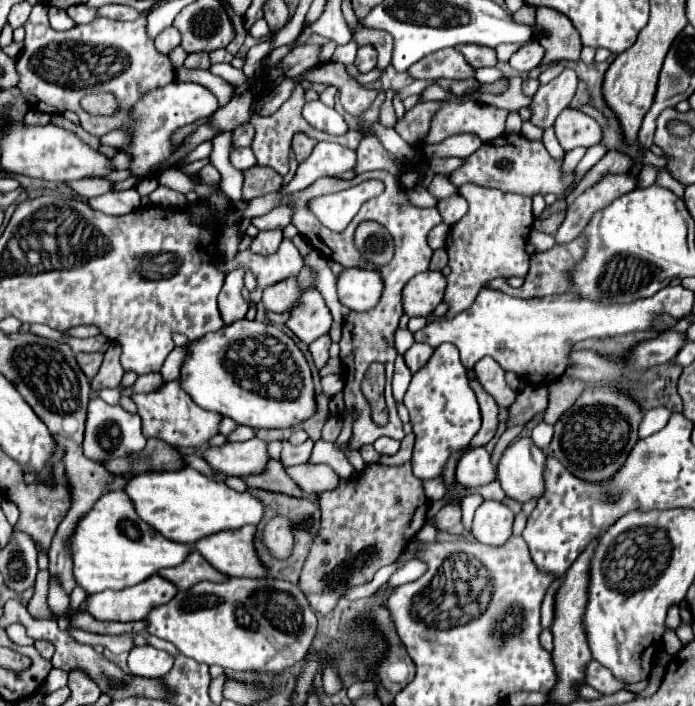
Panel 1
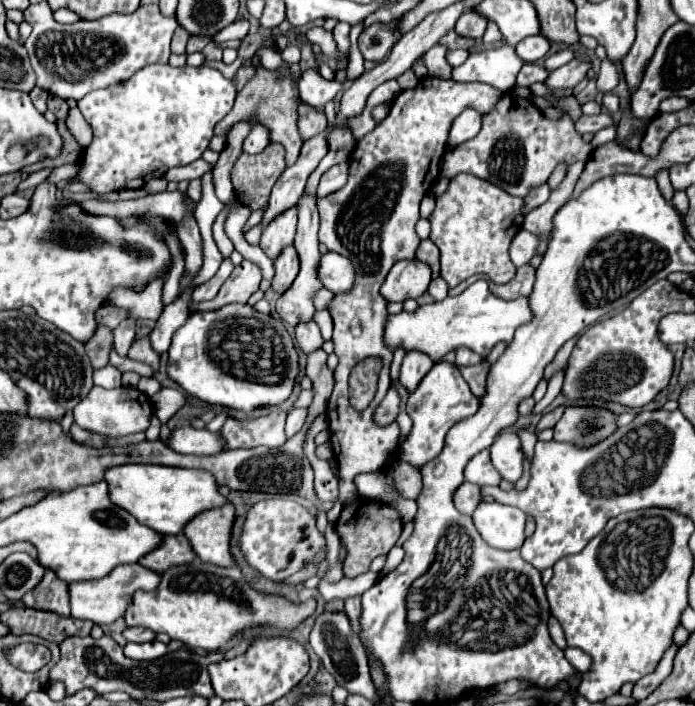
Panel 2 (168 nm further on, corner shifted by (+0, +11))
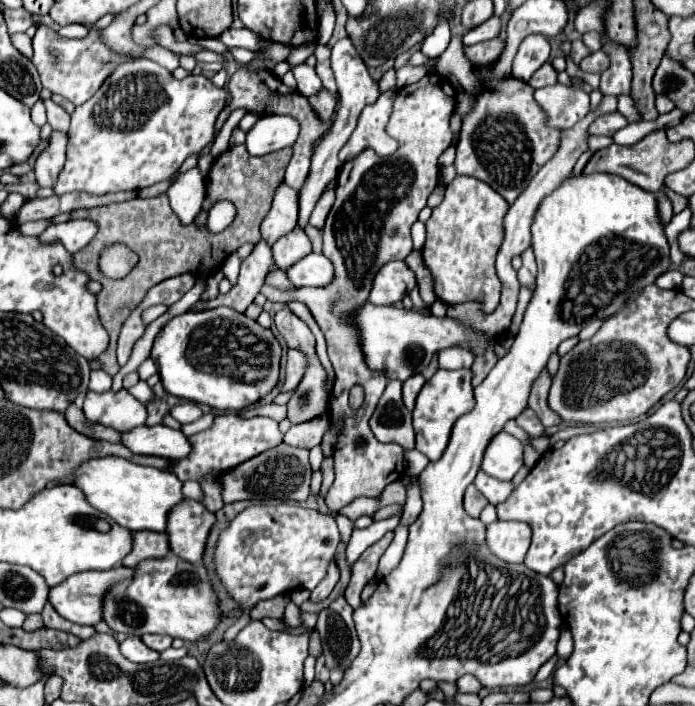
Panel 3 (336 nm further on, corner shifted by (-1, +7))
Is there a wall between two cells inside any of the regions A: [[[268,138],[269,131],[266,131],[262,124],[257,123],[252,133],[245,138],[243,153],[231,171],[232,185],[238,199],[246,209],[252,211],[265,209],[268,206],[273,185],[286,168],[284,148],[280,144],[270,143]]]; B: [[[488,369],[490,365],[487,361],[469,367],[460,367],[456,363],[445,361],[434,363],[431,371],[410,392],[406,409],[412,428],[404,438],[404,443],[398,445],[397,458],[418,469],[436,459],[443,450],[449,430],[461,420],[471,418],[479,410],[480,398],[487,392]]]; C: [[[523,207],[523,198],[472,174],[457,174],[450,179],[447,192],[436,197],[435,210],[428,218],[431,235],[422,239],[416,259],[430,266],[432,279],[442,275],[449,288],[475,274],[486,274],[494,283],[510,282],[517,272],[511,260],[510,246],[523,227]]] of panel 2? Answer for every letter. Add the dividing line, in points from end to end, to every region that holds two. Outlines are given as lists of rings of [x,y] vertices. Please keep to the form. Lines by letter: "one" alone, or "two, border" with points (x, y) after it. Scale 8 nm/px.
A: two, border (269, 142), (258, 153), (243, 152)
B: two, border (459, 366), (457, 368), (460, 375), (468, 388), (479, 399)
C: two, border (429, 237), (439, 250), (440, 274)

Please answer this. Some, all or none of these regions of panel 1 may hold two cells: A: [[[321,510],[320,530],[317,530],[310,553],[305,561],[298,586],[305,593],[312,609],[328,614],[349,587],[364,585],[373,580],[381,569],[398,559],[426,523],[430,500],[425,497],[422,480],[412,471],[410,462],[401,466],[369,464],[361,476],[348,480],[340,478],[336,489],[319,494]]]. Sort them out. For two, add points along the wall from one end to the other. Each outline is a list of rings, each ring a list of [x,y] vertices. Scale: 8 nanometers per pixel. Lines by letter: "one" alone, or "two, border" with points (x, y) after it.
A: one

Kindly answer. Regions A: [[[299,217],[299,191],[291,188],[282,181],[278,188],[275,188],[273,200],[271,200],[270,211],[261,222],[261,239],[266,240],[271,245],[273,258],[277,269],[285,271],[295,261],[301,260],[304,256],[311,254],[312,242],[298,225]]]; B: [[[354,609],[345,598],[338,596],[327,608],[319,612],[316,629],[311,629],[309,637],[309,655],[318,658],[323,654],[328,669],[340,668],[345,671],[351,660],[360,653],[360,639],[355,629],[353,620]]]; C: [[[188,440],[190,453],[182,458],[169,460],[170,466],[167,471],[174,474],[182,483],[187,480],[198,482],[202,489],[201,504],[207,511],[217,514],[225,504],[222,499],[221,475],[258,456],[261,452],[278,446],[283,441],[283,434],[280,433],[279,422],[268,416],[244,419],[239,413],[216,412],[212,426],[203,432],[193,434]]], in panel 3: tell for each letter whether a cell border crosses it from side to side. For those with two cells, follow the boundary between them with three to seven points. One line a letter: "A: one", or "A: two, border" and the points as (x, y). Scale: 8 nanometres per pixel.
A: two, border (297, 225), (280, 236), (273, 245)
B: two, border (316, 628), (320, 641), (323, 653)
C: one

